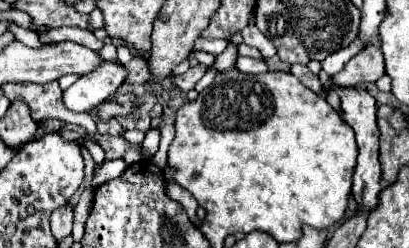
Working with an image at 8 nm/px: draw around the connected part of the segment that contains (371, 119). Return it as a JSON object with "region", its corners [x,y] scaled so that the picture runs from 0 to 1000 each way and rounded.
{"region":[[[814,355],[800,371],[800,411],[834,460],[839,492],[853,500],[868,532],[873,573],[873,669],[863,694],[863,758],[858,782],[873,815],[873,855],[888,847],[917,847],[927,823],[927,774],[932,774],[932,669],[927,669],[927,524],[922,524],[922,419],[907,379],[873,355]]]}

